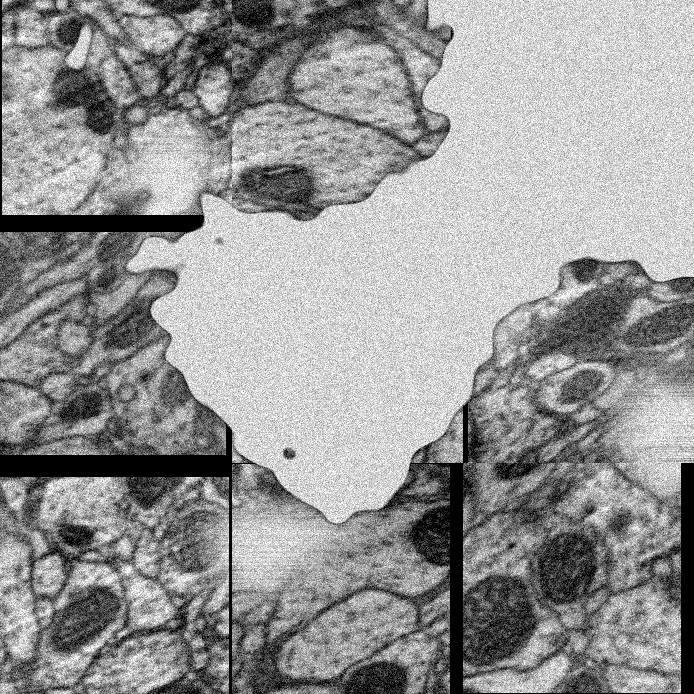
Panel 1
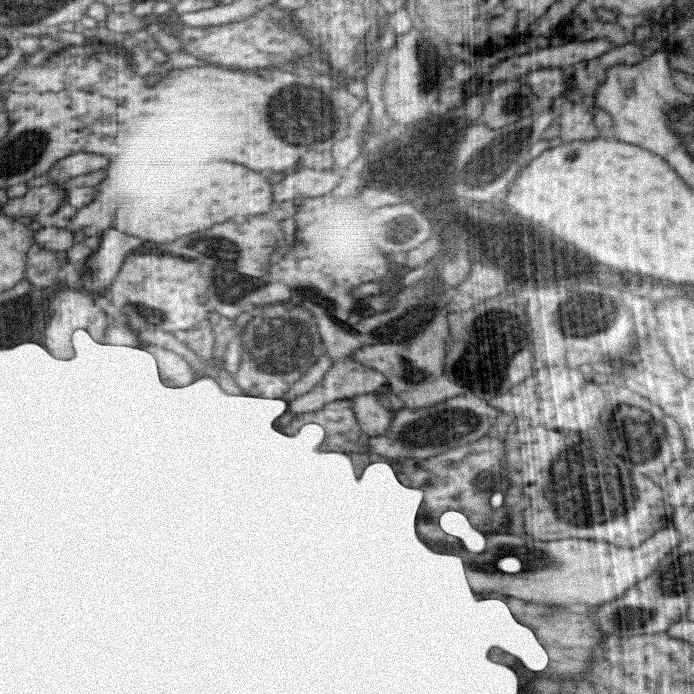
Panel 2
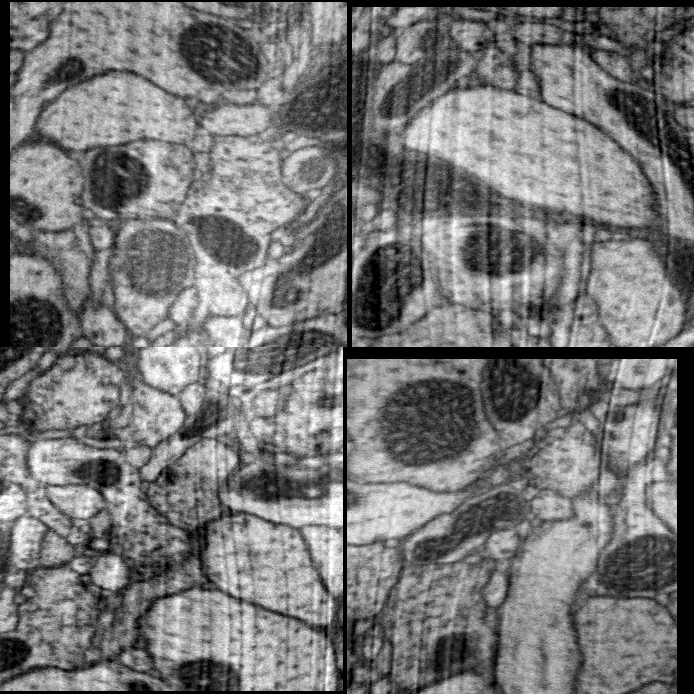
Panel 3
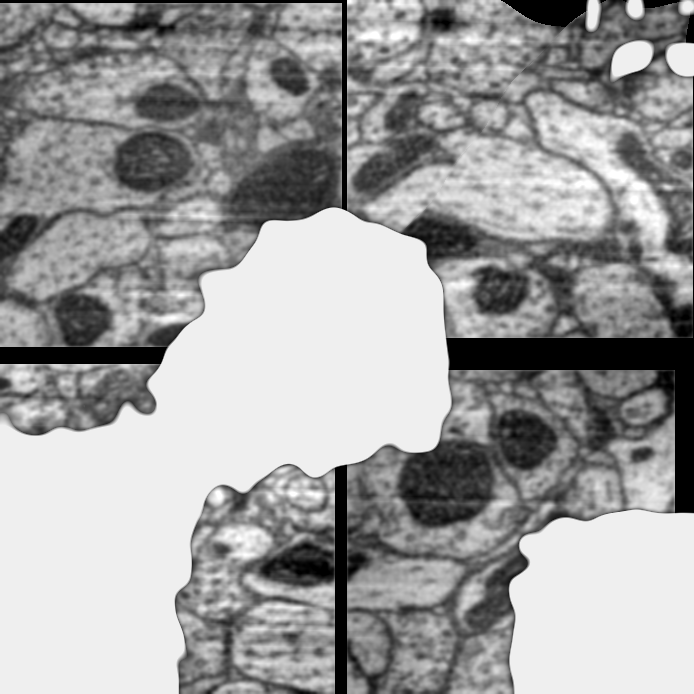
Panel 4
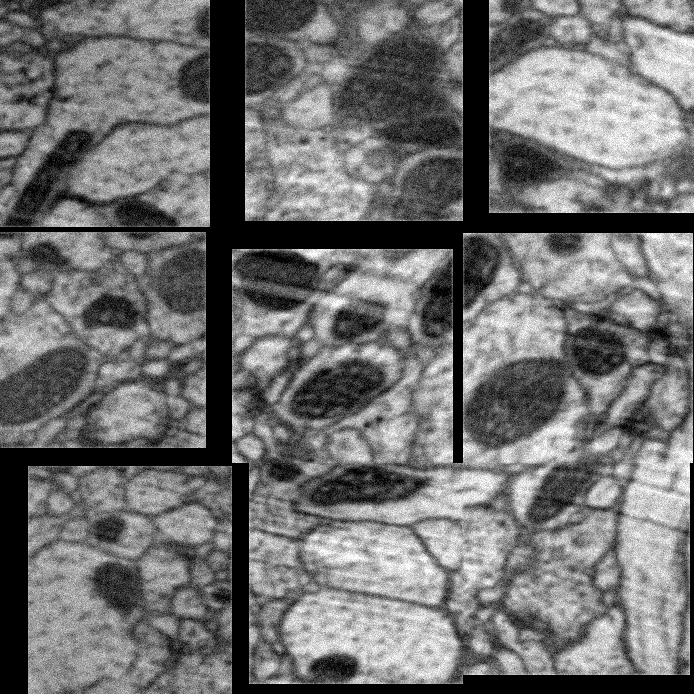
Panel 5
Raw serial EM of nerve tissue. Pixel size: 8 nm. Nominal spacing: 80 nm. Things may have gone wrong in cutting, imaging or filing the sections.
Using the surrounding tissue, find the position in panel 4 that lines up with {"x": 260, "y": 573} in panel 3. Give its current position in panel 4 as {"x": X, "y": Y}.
{"x": 291, "y": 655}

